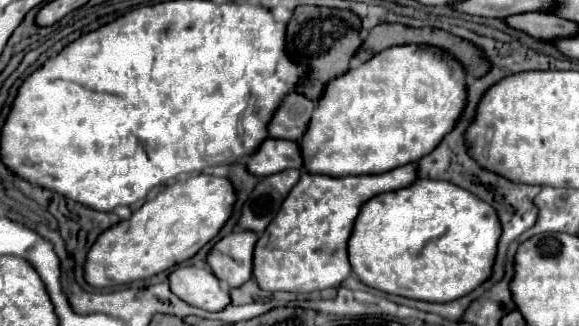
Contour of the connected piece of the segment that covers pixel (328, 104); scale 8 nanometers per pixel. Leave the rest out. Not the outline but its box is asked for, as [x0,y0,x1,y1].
[301,44,467,176]

